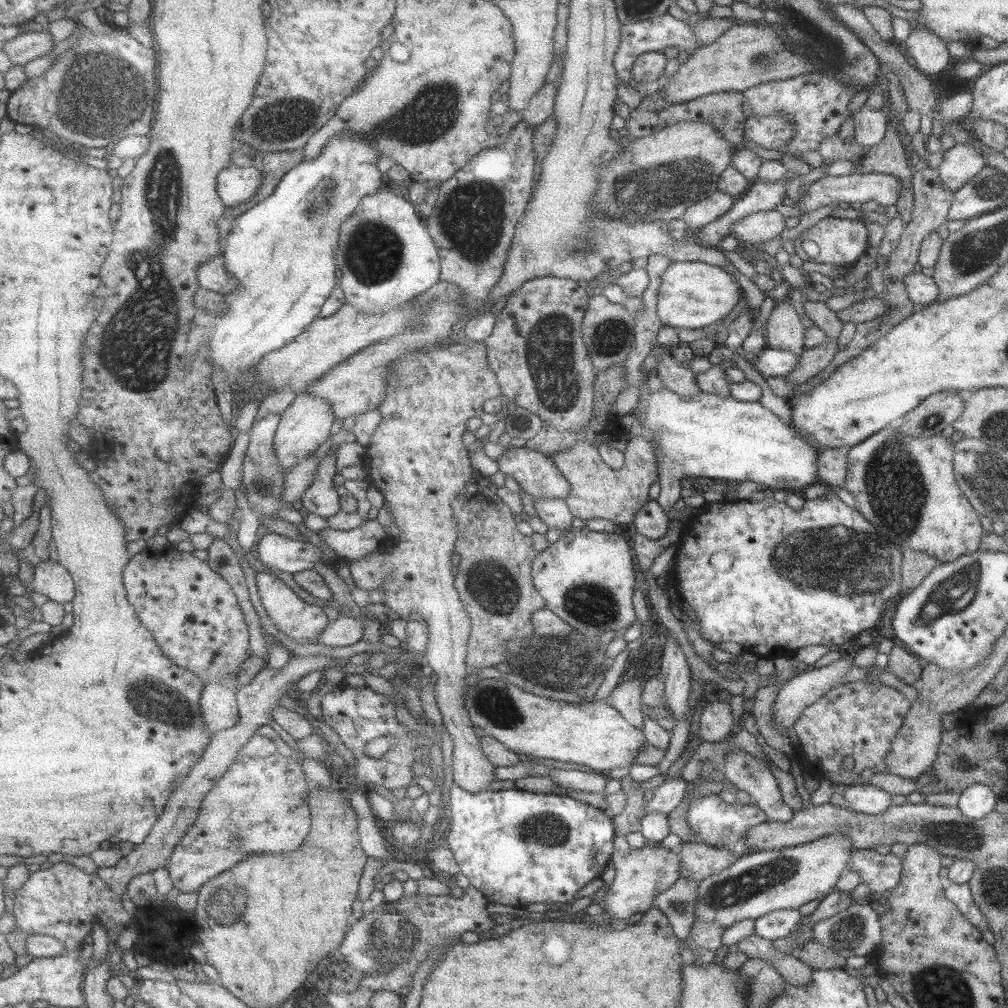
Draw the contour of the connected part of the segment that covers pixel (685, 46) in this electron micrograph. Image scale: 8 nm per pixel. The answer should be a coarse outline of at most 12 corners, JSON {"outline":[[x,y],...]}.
{"outline":[[669,13],[622,26],[614,56],[630,84],[640,54],[674,46],[690,56],[704,45],[692,26]]}

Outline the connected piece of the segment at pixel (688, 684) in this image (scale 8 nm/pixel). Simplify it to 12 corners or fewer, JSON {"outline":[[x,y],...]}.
{"outline":[[665,630],[661,669],[676,721],[690,710],[691,668]]}

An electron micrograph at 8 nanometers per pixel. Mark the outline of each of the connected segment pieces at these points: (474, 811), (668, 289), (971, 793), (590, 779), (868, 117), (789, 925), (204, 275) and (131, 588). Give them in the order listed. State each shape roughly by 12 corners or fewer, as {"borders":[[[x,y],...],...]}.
{"borders":[[[454,782],[448,847],[491,903],[571,903],[604,810]],[[673,261],[662,273],[663,325],[706,328],[743,298],[722,267]],[[986,784],[961,792],[958,808],[980,820],[994,811],[998,796]],[[553,768],[551,780],[564,788],[606,792],[608,778],[582,770]],[[863,105],[852,114],[855,142],[878,144],[889,123],[887,109]],[[778,910],[755,919],[755,933],[774,940],[796,930],[799,910]],[[225,255],[200,267],[204,288],[228,295],[240,280],[230,274]],[[176,544],[124,570],[168,658],[239,684],[251,625],[235,588]]]}

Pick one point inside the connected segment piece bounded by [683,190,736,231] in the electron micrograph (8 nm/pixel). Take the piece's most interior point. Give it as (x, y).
(697, 215)

